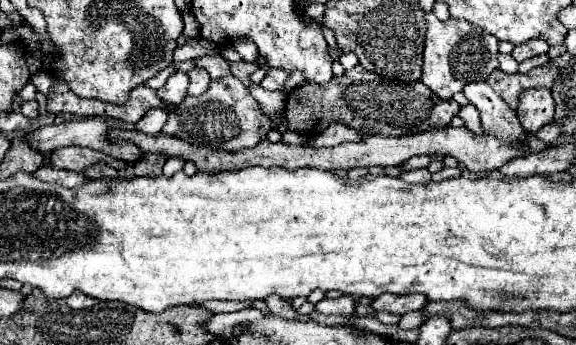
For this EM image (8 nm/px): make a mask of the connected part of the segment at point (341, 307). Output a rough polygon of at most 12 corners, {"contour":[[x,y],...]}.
{"contour":[[341,295],[323,299],[317,311],[325,315],[355,315],[355,299]]}

